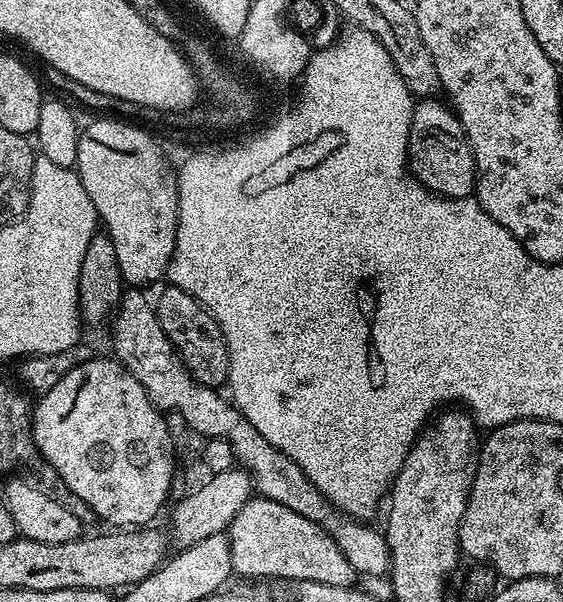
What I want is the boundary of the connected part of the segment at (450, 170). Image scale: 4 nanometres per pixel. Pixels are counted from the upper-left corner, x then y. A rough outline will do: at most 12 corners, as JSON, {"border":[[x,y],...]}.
{"border":[[445,102],[415,106],[410,174],[435,195],[474,195],[474,154]]}

